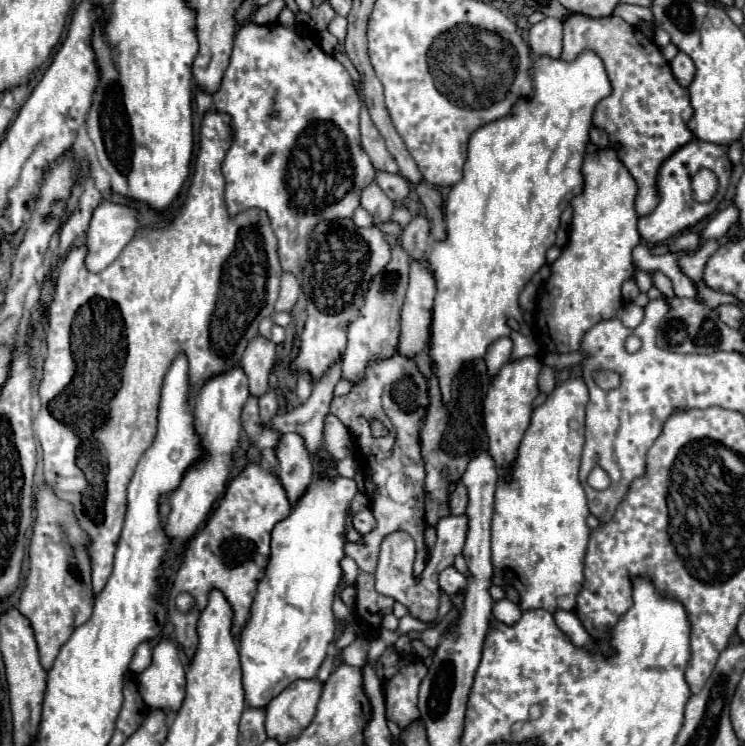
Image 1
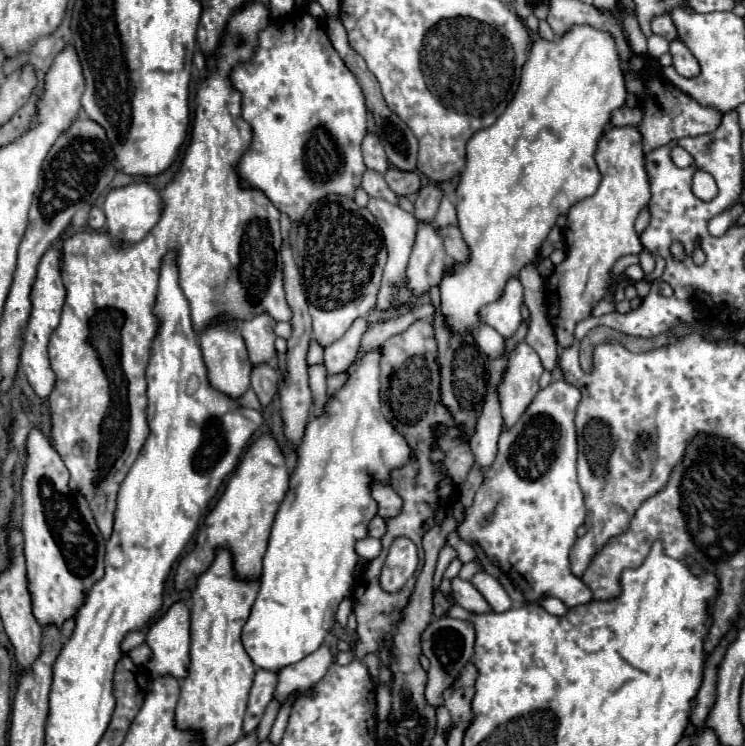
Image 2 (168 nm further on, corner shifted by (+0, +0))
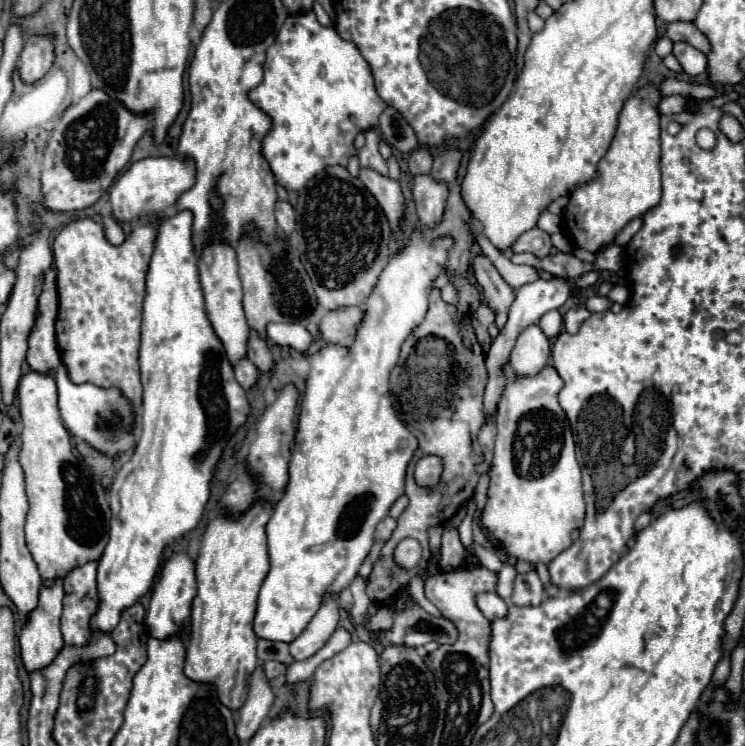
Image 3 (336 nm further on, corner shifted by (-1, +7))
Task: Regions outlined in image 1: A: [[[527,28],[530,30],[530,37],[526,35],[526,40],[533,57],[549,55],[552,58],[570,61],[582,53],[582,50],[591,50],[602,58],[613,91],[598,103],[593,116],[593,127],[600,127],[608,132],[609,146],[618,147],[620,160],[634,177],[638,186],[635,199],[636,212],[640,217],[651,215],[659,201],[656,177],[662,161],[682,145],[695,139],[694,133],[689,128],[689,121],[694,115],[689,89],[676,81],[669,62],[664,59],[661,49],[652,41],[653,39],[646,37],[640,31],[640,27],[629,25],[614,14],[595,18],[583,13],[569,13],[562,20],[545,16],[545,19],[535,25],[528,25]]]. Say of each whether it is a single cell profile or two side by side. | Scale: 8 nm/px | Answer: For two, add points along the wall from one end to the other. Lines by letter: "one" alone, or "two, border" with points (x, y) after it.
A: two, border (561, 20), (562, 39), (561, 57)

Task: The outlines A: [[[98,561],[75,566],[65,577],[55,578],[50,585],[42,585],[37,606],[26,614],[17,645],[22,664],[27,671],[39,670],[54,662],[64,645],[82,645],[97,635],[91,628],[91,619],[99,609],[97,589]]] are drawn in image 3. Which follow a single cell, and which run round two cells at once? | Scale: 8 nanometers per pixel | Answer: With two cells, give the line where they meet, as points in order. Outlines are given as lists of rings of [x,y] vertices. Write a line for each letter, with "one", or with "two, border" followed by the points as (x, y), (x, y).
A: two, border (62, 579), (63, 596), (59, 629), (64, 644)

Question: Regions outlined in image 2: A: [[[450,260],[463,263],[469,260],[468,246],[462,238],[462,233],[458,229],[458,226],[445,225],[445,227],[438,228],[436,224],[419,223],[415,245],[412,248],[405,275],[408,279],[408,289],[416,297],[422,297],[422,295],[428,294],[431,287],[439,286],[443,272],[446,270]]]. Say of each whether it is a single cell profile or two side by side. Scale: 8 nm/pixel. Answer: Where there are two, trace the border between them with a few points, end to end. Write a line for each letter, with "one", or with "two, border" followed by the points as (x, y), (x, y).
A: two, border (438, 228), (436, 234), (441, 239), (445, 254), (450, 259)

